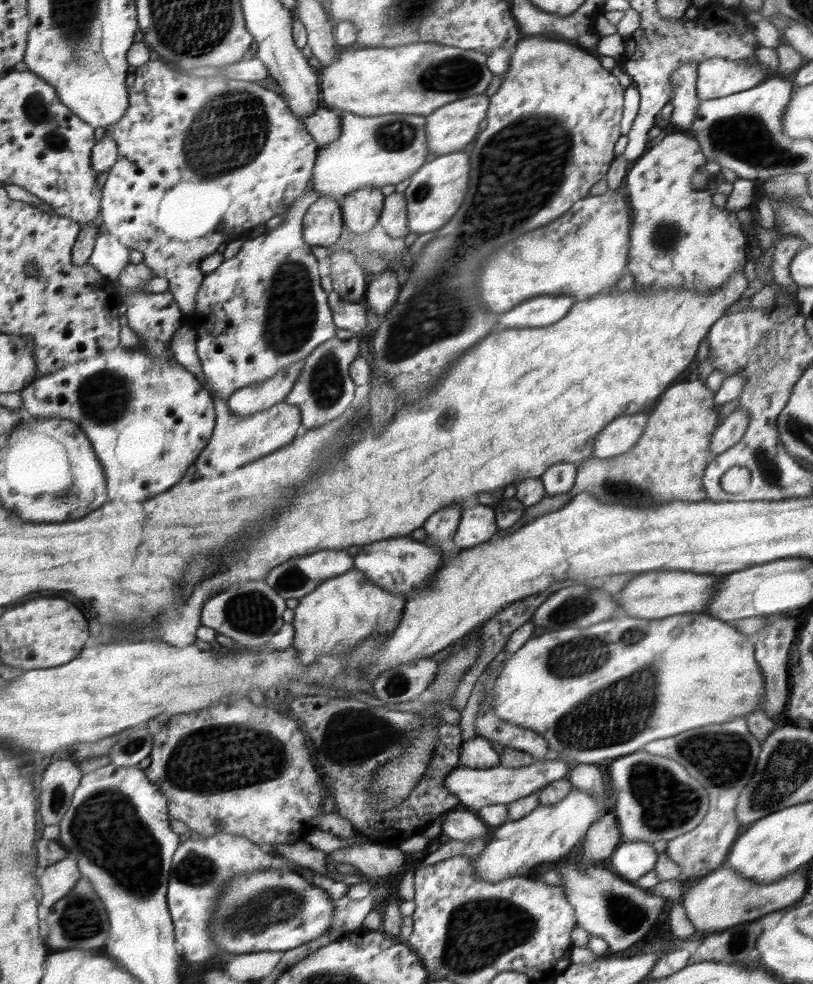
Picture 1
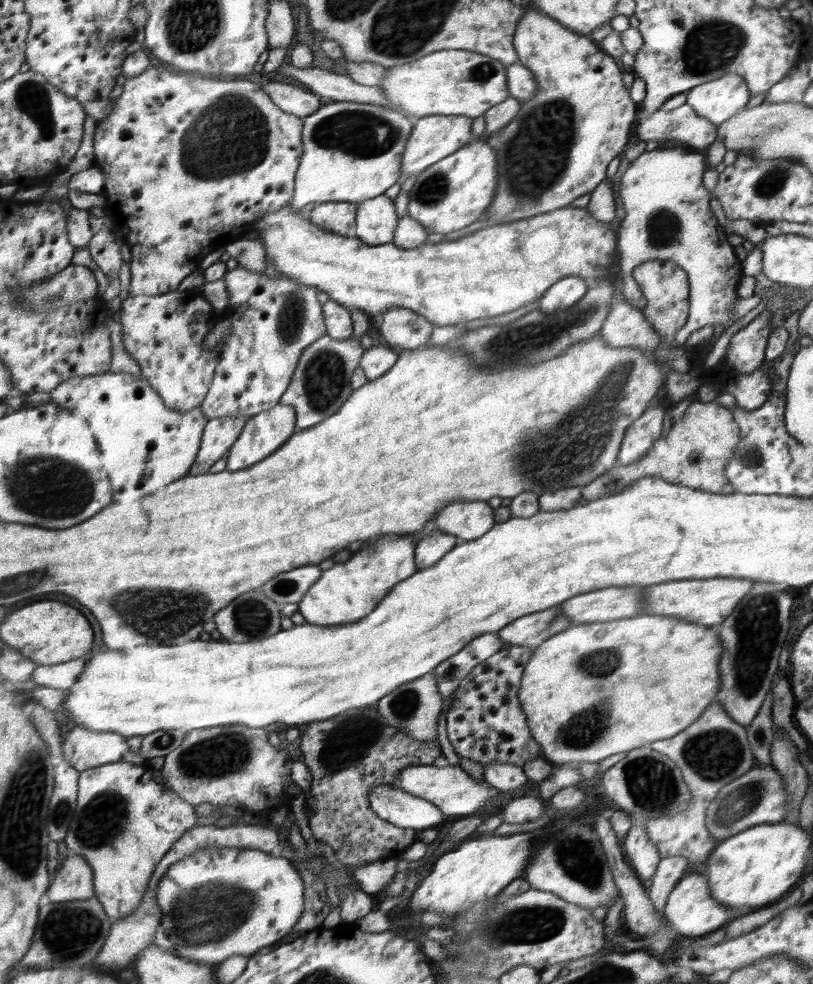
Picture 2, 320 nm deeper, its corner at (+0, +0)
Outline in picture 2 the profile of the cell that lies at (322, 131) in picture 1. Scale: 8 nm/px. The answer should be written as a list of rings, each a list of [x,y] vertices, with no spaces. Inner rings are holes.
[[[266,82],[261,89],[271,96],[272,102],[279,105],[284,112],[304,118],[312,115],[323,106],[324,100],[312,91],[304,91],[290,83]]]

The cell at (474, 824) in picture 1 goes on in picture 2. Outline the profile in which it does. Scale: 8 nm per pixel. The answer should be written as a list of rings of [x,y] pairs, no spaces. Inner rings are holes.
[[[396,786],[376,788],[371,795],[371,808],[379,818],[404,830],[439,829],[451,820],[432,802]]]

